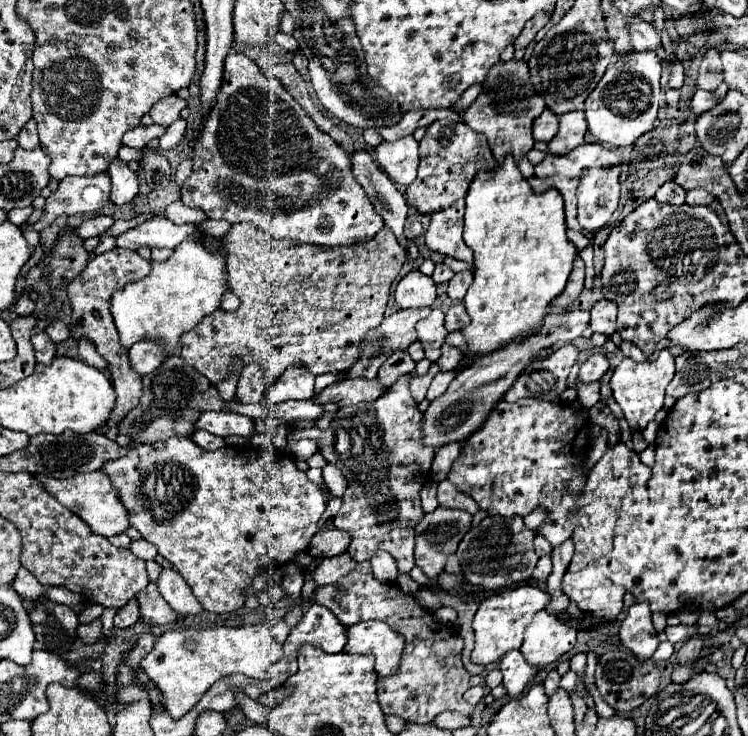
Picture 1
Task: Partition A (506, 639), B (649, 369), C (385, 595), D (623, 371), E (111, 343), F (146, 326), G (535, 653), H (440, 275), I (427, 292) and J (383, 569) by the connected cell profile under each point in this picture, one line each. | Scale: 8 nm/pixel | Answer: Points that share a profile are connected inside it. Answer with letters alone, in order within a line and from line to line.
A
B D
C
E
F
G
H
I
J

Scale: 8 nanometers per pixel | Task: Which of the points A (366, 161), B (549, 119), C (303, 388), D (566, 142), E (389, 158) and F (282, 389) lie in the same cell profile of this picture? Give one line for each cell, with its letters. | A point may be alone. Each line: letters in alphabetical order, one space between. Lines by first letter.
A
B
C F
D
E

